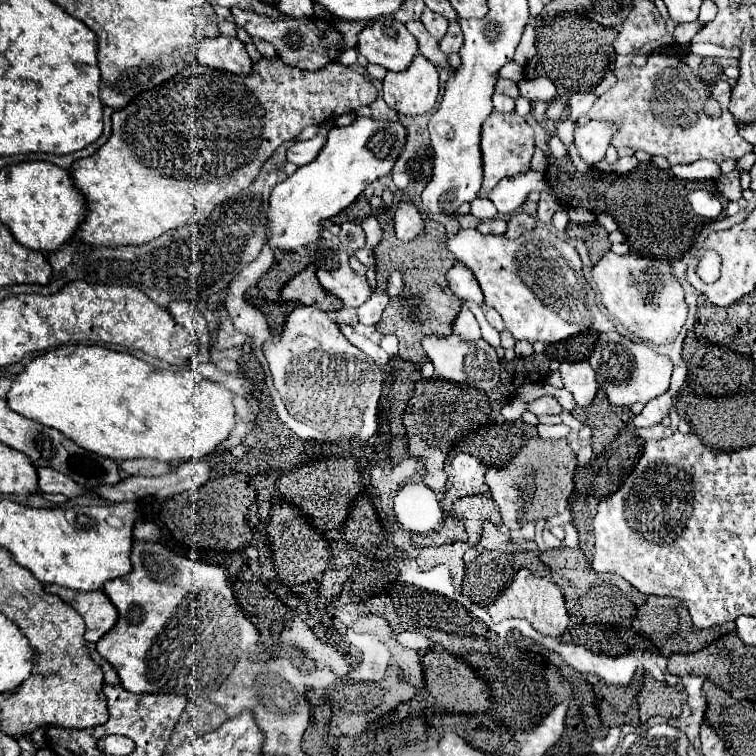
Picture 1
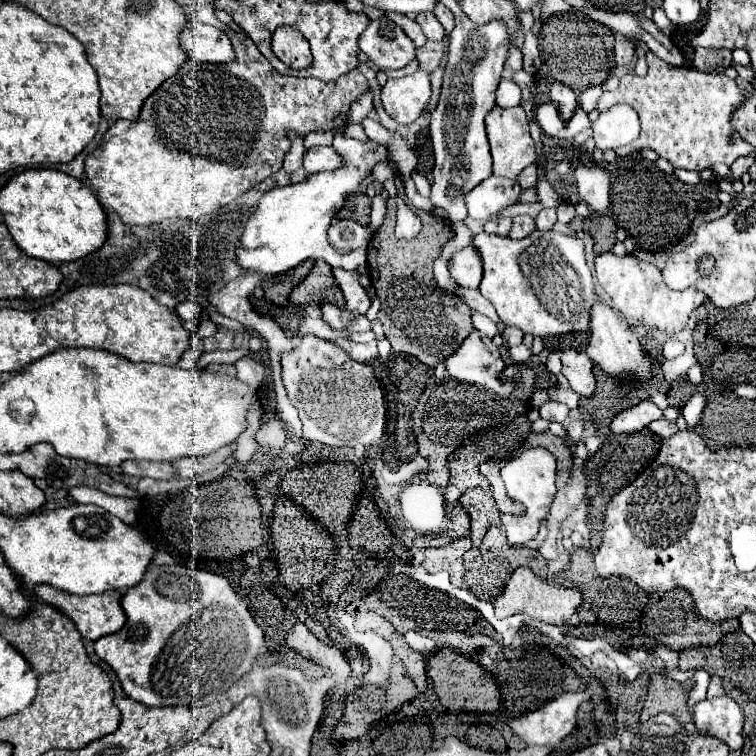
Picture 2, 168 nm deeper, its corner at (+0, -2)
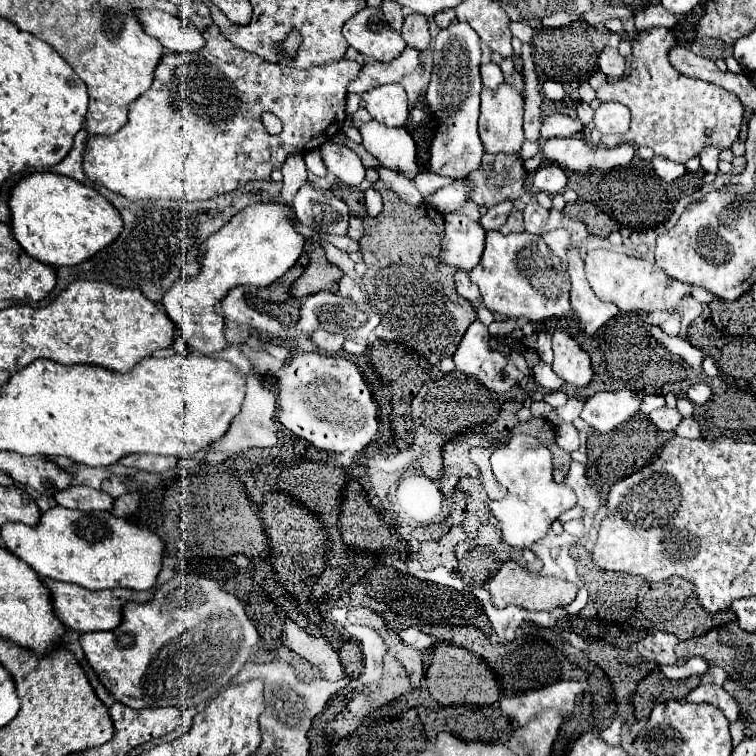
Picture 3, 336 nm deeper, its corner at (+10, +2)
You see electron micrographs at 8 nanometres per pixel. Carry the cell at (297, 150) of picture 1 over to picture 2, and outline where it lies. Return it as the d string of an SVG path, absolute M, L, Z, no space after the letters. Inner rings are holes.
M313 147L309 153L305 153L305 161L303 161L303 167L309 173L339 169L341 165L343 165L343 157L333 147Z

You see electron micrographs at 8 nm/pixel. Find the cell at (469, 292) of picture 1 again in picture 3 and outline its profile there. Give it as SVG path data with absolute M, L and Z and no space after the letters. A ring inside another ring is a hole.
M445 215L445 237L441 243L441 259L457 271L467 271L479 263L485 247L485 229L465 215Z

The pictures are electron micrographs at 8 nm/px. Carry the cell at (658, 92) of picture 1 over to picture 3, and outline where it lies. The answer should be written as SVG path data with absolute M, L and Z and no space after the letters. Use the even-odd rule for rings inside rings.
M665 27L637 33L631 43L633 63L627 79L619 79L597 89L599 101L619 101L631 109L633 117L631 129L621 137L603 139L603 147L617 147L621 143L633 143L637 147L647 145L655 155L667 157L675 163L687 163L689 159L699 157L705 147L725 151L737 141L743 123L741 101L723 87L675 71L667 59L667 53L675 43L673 31ZM707 129L713 131L711 137L705 135Z

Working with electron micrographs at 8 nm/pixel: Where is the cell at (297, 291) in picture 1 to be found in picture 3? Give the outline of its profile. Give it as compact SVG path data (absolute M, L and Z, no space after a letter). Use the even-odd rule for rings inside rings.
M309 241L307 245L309 253L309 265L305 267L303 275L293 283L291 287L291 297L307 297L311 293L319 291L331 291L337 293L337 283L343 277L341 269L331 265L319 245Z

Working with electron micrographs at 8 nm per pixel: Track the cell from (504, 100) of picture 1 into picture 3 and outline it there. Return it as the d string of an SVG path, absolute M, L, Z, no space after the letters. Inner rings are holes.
M485 63L481 67L481 79L483 79L483 87L487 89L497 89L505 83L505 75L497 63Z

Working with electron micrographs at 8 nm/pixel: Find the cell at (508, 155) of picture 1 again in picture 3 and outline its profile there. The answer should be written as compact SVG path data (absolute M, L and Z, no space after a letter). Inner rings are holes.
M503 85L503 87L495 89L495 91L483 89L483 93L481 93L479 135L481 135L481 143L483 143L487 153L501 153L501 151L505 151L507 155L519 153L521 145L523 145L523 97L521 97L521 93L517 93L511 85Z

